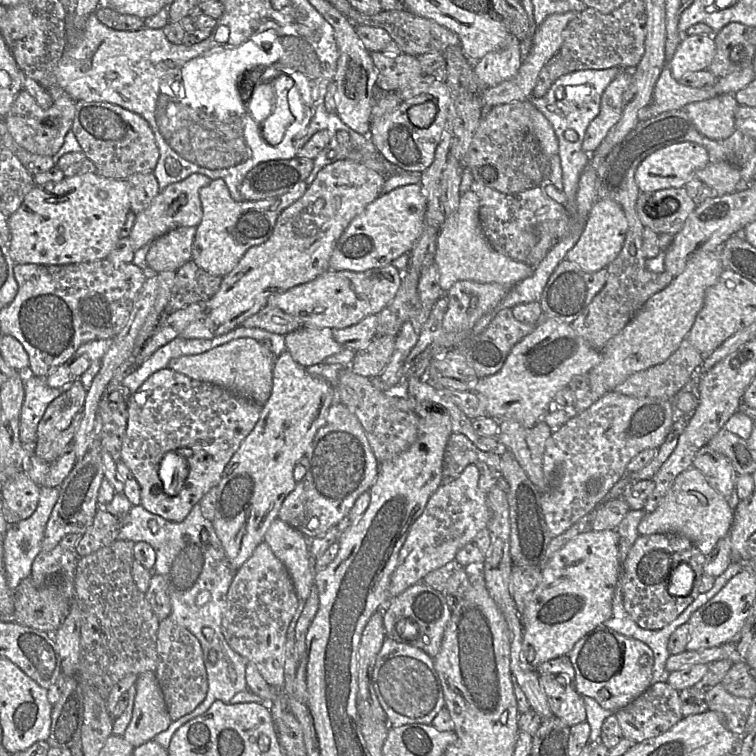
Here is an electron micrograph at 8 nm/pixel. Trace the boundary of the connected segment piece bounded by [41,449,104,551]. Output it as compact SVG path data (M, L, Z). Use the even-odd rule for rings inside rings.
M89 449L81 459L76 461L68 476L59 486L59 497L44 531L42 551L50 551L58 546L61 539L67 534L82 535L87 530L98 510L97 496L103 479L104 466L101 451Z

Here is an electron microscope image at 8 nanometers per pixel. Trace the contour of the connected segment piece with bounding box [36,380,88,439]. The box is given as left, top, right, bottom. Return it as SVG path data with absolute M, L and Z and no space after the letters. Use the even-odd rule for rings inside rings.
M76 380L54 399L47 406L38 424L37 439L44 436L55 436L65 430L75 415L82 411L87 390L79 380Z

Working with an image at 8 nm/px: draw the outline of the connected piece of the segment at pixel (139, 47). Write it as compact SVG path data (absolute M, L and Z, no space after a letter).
M94 12L89 15L86 27L77 43L69 46L68 44L66 45L54 72L56 84L75 101L108 102L137 113L150 125L159 149L157 133L161 133L161 127L159 120L156 118L159 96L163 93L163 95L166 95L167 100L171 100L171 95L167 92L173 92L172 89L180 92L180 76L179 74L177 75L177 69L174 69L174 65L177 63L187 63L206 54L212 48L220 46L220 43L214 42L215 34L213 32L211 31L210 36L200 43L194 45L175 45L167 40L162 29L142 28L137 31L113 30L102 24Z

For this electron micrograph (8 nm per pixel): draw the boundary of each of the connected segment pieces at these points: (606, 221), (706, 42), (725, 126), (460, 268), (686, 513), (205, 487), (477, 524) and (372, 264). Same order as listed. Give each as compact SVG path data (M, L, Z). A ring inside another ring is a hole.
M599 200L583 223L577 244L567 253L566 260L578 265L586 273L606 269L620 254L628 232L628 220L623 209L612 200Z
M683 35L669 62L672 77L679 81L688 73L708 70L715 51L713 35Z
M723 94L711 99L692 102L683 110L704 136L723 140L736 130L735 112L738 103L732 94Z
M471 190L460 195L456 211L446 217L440 228L434 264L438 270L439 285L444 292L447 292L458 280L497 283L512 287L530 277L535 270L535 267L528 263L514 260L490 245L480 224L479 197Z
M691 466L677 476L656 510L645 513L638 526L638 533L639 535L658 533L683 535L706 556L722 537L728 535L733 513L727 499L708 483L701 471Z
M169 368L153 373L128 401L127 428L122 440L120 460L131 471L140 487L140 504L147 511L172 522L181 522L208 491L217 486L224 470L245 438L255 427L262 406L224 388L191 379ZM170 451L181 454L187 461L188 475L175 496L164 493L158 475L160 462Z
M471 464L465 467L457 479L449 484L441 484L430 496L423 513L411 525L407 538L400 549L397 566L390 578L387 602L380 608L381 611L384 610L389 600L398 596L410 586L421 582L431 571L449 567L454 561L457 552L471 541L480 530L487 527L490 519L490 510L486 494L479 489L478 481L479 470L477 466Z
M408 184L382 193L352 220L341 234L331 253L329 268L363 272L389 265L399 256L410 253L424 230L426 207L426 190L421 184Z

